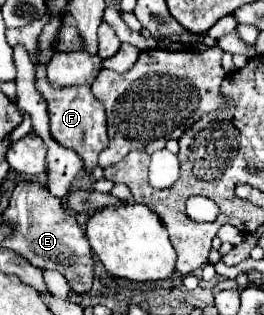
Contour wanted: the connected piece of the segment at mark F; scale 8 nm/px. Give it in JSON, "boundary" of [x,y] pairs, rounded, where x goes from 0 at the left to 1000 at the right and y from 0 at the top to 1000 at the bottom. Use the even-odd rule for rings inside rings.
{"boundary":[[[197,54],[197,67],[167,86],[167,105],[152,111],[152,168],[129,187],[129,200],[136,200],[136,276],[152,283],[152,295],[167,295],[167,314],[182,327],[197,435],[212,448],[227,448],[227,460],[288,479],[318,511],[318,537],[333,549],[348,549],[348,537],[371,517],[379,479],[409,467],[402,359],[394,359],[394,340],[379,333],[379,321],[364,321],[356,295],[341,289],[333,270],[258,276],[258,283],[205,283],[182,270],[182,257],[167,244],[167,194],[182,194],[182,181],[197,181],[205,137],[212,137],[212,54]]]}

